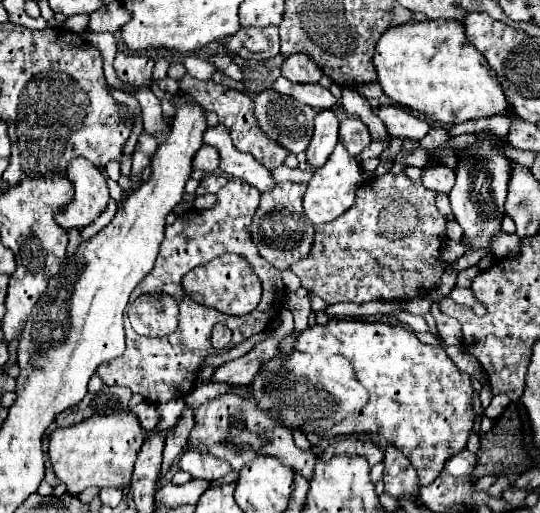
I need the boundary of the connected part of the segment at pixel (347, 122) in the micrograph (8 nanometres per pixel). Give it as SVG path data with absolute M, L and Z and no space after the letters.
M344 118L340 122L340 144L350 152L350 156L358 156L364 146L370 144L370 134L368 128L360 118Z

